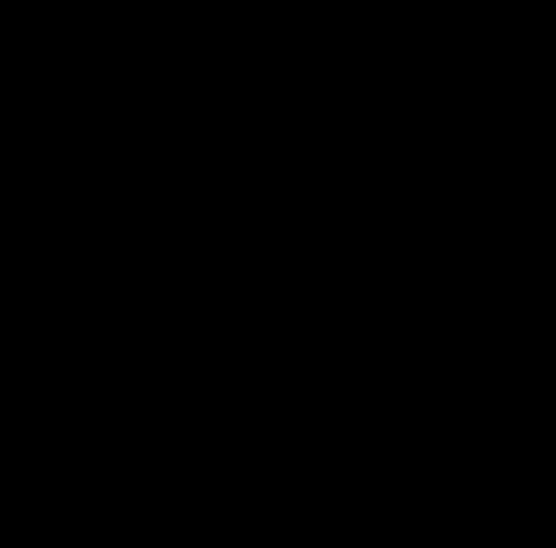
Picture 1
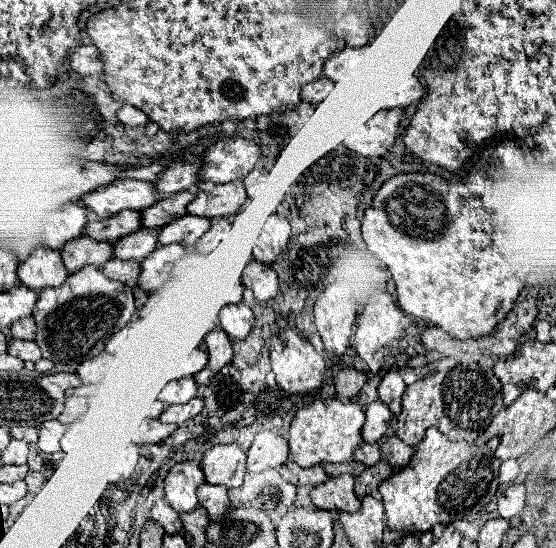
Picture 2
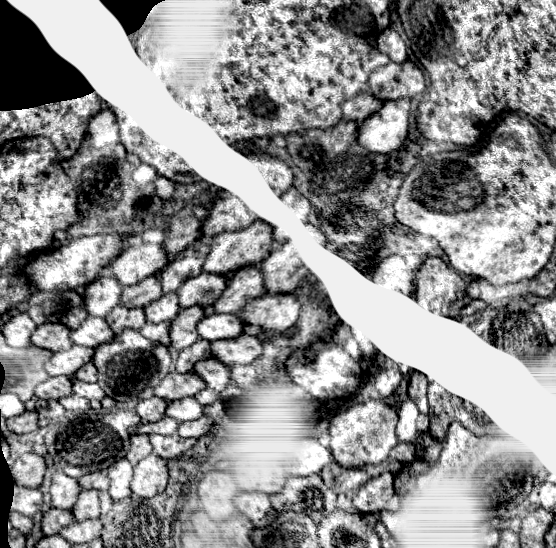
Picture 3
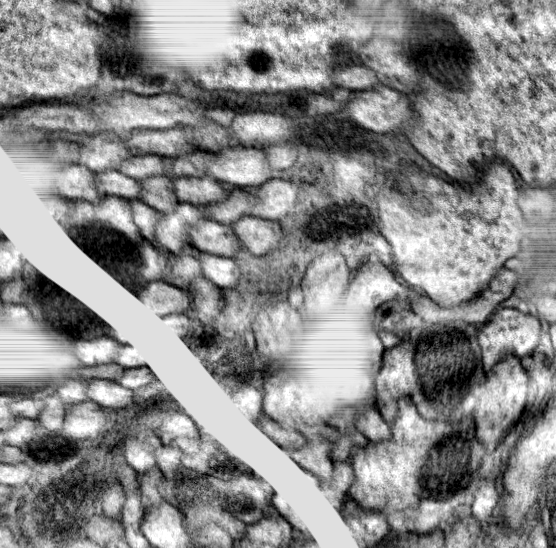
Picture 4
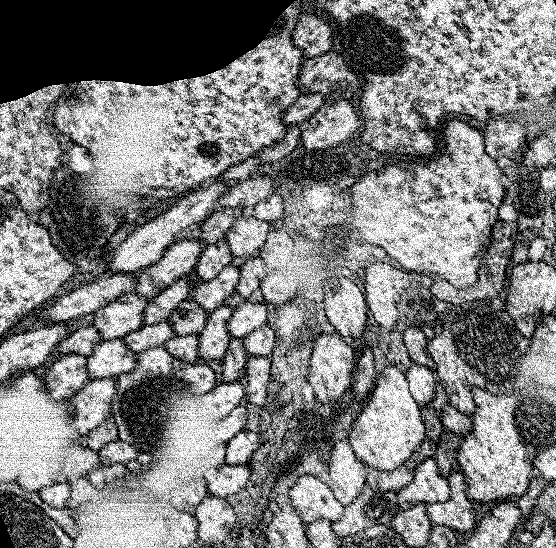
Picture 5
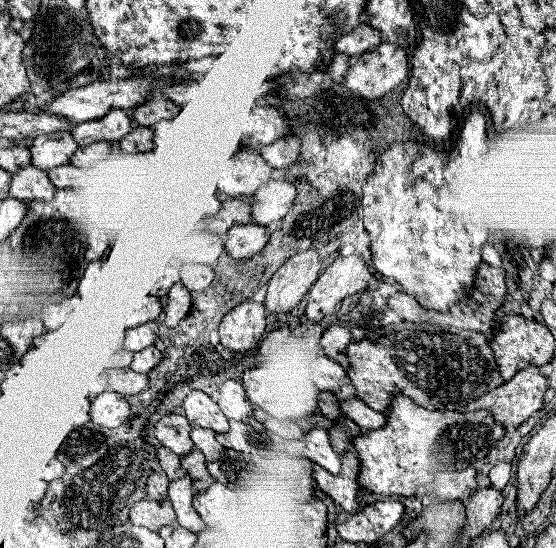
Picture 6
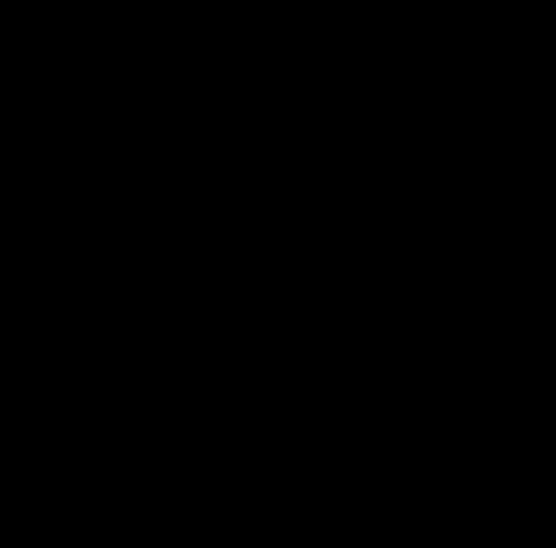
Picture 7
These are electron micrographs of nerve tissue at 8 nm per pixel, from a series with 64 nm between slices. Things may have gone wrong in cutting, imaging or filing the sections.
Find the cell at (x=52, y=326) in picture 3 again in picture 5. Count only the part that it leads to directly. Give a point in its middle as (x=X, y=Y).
(x=69, y=375)

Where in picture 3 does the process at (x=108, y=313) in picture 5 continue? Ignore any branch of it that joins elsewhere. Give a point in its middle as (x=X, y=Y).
(x=102, y=296)

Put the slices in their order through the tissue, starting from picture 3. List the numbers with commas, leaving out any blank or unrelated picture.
3, 2, 4, 6, 5

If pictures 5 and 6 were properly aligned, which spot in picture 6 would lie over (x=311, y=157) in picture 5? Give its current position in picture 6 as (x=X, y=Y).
(x=357, y=102)

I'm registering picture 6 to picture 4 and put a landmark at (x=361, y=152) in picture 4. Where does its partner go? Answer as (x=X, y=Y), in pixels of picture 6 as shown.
(x=351, y=128)

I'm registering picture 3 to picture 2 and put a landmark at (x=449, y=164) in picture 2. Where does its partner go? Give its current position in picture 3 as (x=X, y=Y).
(x=469, y=143)

